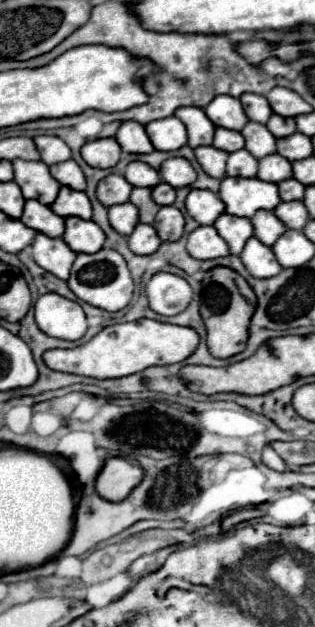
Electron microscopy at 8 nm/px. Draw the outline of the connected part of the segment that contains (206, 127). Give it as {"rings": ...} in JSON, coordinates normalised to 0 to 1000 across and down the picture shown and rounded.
{"rings":[[[584,171],[584,174],[565,174],[552,183],[590,199],[597,231],[610,238],[622,238],[635,231],[673,231],[673,219],[679,219],[686,203],[673,199],[673,193],[654,187],[654,180],[641,174]]]}

